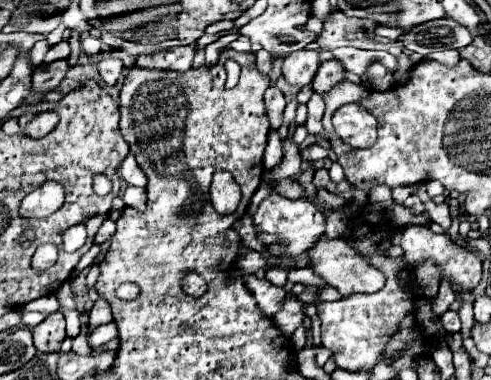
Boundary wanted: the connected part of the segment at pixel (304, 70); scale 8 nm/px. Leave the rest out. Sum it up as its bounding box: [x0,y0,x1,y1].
[281,49,319,87]

